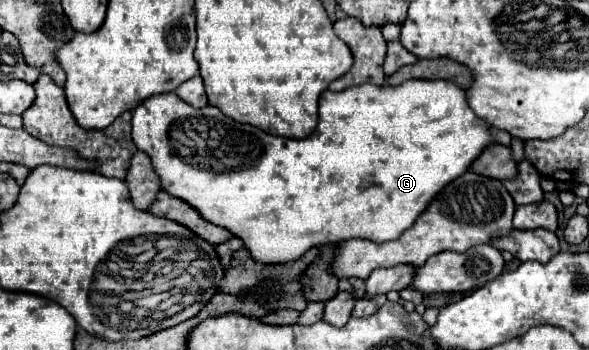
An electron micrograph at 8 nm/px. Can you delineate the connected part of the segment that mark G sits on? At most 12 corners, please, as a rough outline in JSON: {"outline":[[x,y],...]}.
{"outline":[[452,81],[324,91],[308,139],[176,93],[162,191],[288,263],[392,241],[492,143]]}

